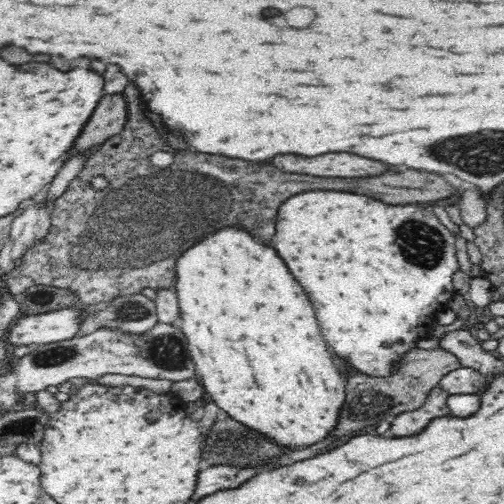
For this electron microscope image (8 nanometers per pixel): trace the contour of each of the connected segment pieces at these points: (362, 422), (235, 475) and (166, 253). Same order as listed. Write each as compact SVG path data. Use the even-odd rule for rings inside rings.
M414 347L393 362L390 376L368 376L358 369L346 372L345 401L339 410L338 422L328 438L342 438L373 424L391 423L397 414L418 410L427 399L428 393L439 385L442 376L462 367L456 356L441 348L425 350Z
M216 466L216 468L206 468L200 470L198 474L198 482L196 482L196 490L192 494L192 500L200 500L206 494L212 494L216 490L224 490L224 488L236 488L240 486L244 480L252 478L256 472L254 470L236 470L230 466Z
M128 82L124 96L128 101L128 120L124 128L86 160L76 180L72 180L68 190L53 203L49 231L26 248L20 258L22 264L14 267L15 271L6 278L8 291L14 297L29 286L50 285L76 292L80 303L91 307L109 303L116 295L140 293L142 288L174 290L174 260L182 254L182 246L190 246L202 230L214 230L214 226L220 228L226 224L242 224L258 240L268 244L274 236L276 210L288 196L298 192L298 184L300 192L350 190L356 194L370 194L390 204L425 203L446 198L456 189L436 174L420 174L416 170L354 180L310 178L290 176L274 166L252 162L206 154L198 158L198 154L186 154L186 150L168 146L156 123L142 108L140 86ZM157 150L174 154L174 166L170 166L170 170L158 170L150 163L150 155ZM236 166L242 166L242 176L228 174L228 170ZM97 174L106 176L109 182L101 192L88 185L90 178ZM186 218L190 218L190 226L186 226ZM218 218L222 218L222 224L218 224Z

